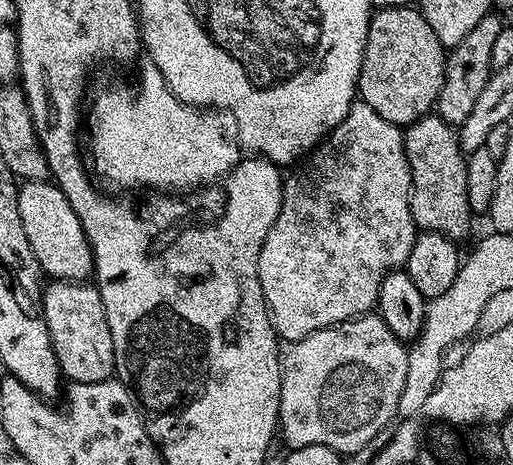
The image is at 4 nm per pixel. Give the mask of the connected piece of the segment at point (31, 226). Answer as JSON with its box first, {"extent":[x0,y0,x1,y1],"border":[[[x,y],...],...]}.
{"extent":[18,180,95,282],"border":[[[49,180],[27,181],[18,191],[20,223],[24,223],[24,235],[28,235],[28,247],[36,255],[38,267],[47,278],[60,281],[85,282],[95,272],[94,252],[84,235],[84,227],[72,211],[72,203]]]}

